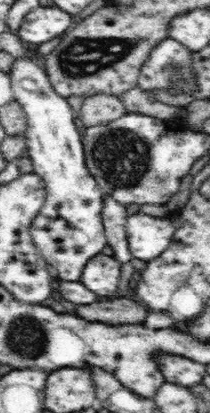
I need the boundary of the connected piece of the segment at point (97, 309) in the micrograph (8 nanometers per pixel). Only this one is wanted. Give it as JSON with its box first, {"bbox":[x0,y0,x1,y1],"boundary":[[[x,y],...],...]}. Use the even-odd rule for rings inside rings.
{"bbox":[76,299,146,321],"boundary":[[[130,299],[96,301],[88,305],[76,306],[77,315],[88,321],[142,321],[146,312],[142,305]]]}

